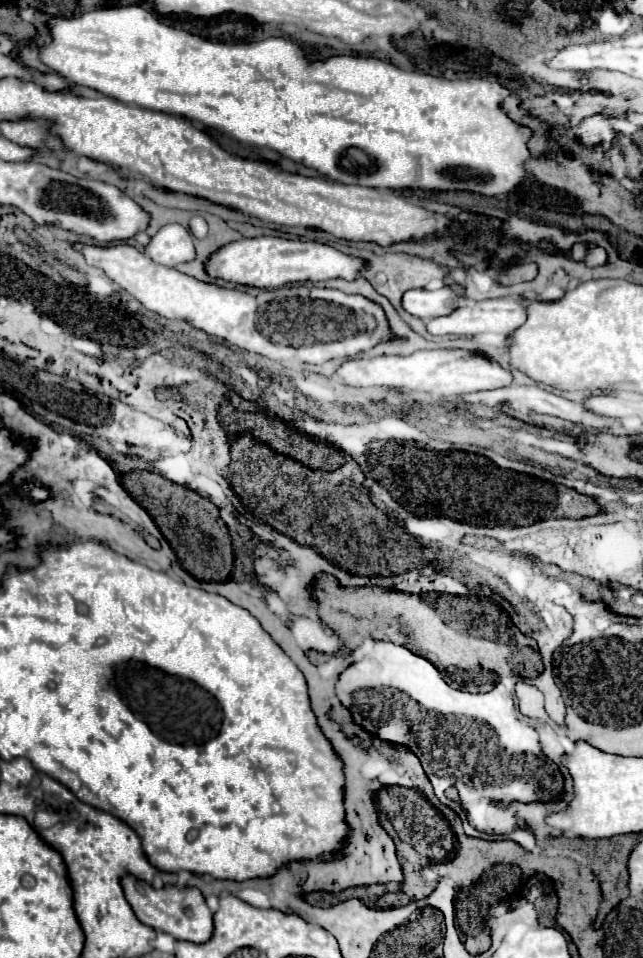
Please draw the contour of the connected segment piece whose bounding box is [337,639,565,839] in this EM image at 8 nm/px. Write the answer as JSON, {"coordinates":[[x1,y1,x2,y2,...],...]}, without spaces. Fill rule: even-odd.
{"coordinates":[[372,639,363,644,367,647,367,659,343,671,337,681,337,697,349,707,355,723,369,733,389,743,407,745,419,755,435,797,463,819,469,835,491,839,491,835,469,825,459,803,445,797,449,787,457,787,457,791,481,791,499,809,513,803,551,803,563,795,565,779,557,763,543,753,537,731,519,719,513,699,513,679,499,681,489,693,473,695,449,687,429,659,415,655,403,645],[369,651,373,653,369,655]]}

